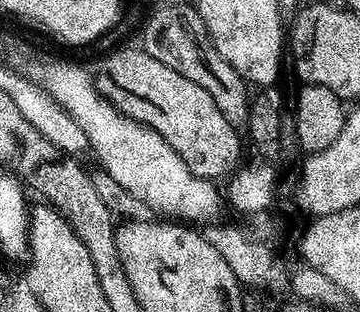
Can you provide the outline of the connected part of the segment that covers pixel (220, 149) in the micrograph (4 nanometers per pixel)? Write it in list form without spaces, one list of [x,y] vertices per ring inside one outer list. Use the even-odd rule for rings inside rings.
[[[141,46],[126,47],[123,51],[114,51],[98,67],[96,73],[98,94],[110,102],[121,115],[126,115],[160,135],[183,158],[188,169],[198,178],[213,181],[225,180],[239,166],[242,155],[242,143],[238,140],[235,124],[226,120],[224,113],[216,109],[216,101],[205,89],[200,89],[196,81],[188,81],[184,73],[176,73],[164,61],[156,61]]]

